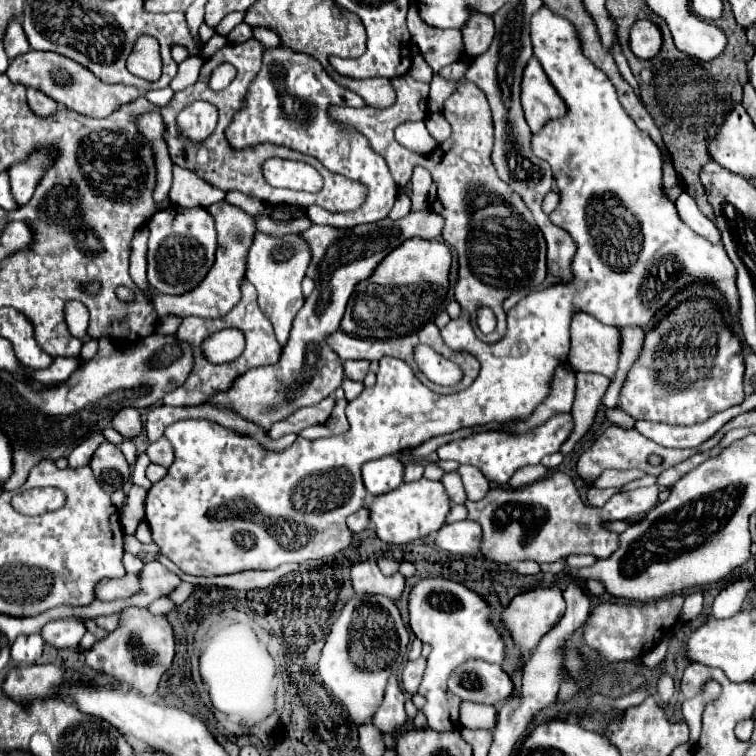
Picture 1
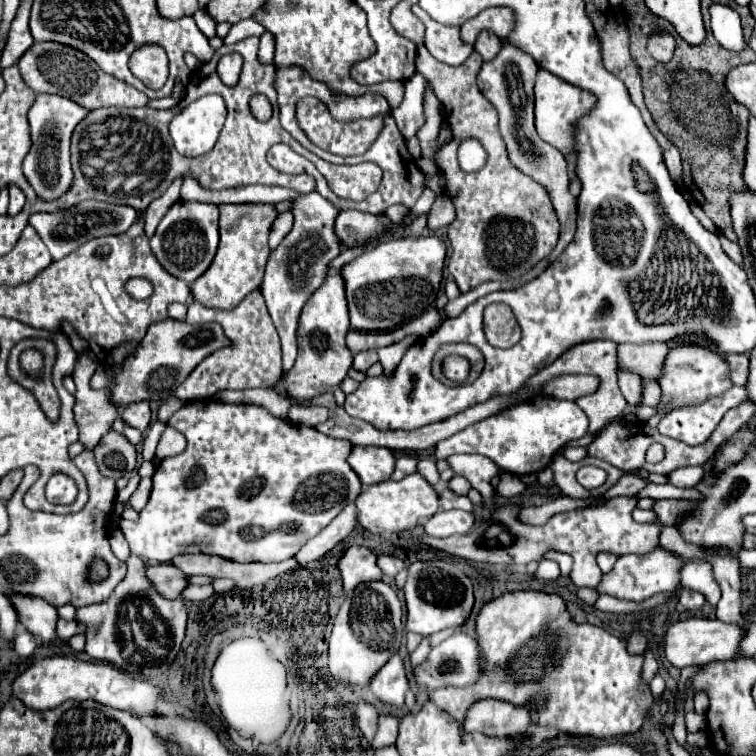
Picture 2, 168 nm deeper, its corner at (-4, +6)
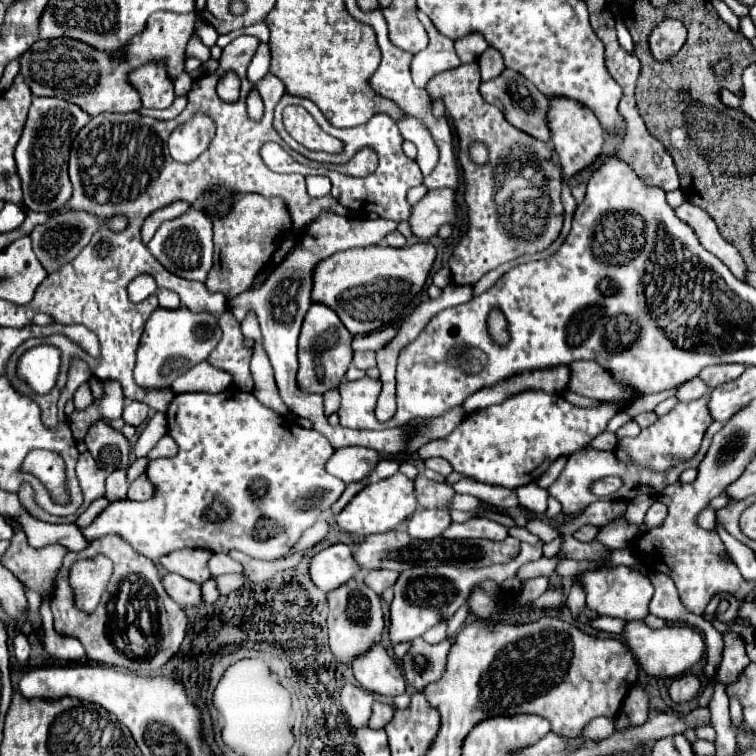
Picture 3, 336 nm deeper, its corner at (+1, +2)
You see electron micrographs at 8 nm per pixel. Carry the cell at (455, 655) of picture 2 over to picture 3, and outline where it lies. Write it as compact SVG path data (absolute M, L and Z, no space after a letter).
M422 637L412 641L408 653L402 657L402 669L406 681L414 685L418 691L422 691L428 683L438 681L444 673L448 651L450 651L448 639L436 645L426 643Z

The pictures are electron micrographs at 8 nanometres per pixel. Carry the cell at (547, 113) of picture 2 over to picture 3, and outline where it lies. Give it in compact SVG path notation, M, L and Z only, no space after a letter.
M550 97L548 125L552 129L550 141L554 145L558 161L562 165L562 173L566 177L572 177L574 173L590 167L604 153L604 133L606 131L596 119L596 115L580 103L572 99L564 99L564 97Z

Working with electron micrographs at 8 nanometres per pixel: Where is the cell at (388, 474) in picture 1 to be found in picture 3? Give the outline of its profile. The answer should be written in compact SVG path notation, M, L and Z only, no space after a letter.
M342 447L342 449L336 449L334 455L328 459L326 471L342 479L344 483L352 483L368 477L376 469L378 461L380 461L380 455L372 449Z

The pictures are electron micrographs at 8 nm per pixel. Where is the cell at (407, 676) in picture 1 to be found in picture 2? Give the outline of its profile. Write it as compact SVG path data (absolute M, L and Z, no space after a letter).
M423 639L423 643L411 653L411 667L413 667L413 669L425 661L425 657L429 655L429 649L431 649L431 647L429 647L429 641Z

